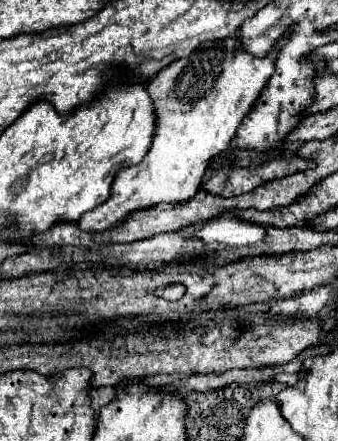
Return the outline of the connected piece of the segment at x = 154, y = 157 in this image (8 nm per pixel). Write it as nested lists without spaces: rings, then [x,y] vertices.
[[[232,36],[228,40],[218,40],[216,44],[202,44],[200,48],[196,48],[196,52],[192,52],[192,56],[180,58],[180,60],[168,64],[166,68],[162,68],[152,78],[152,82],[148,86],[152,98],[156,100],[154,106],[156,106],[156,114],[158,114],[156,134],[154,134],[150,152],[144,156],[144,160],[140,164],[122,168],[116,174],[110,198],[104,204],[100,204],[96,210],[86,212],[78,220],[78,226],[82,230],[102,232],[102,230],[114,226],[116,222],[124,220],[134,210],[142,210],[142,208],[154,206],[158,202],[184,202],[184,200],[192,198],[202,182],[202,176],[204,176],[210,160],[214,156],[218,156],[222,150],[232,146],[232,142],[236,138],[236,130],[244,120],[244,114],[248,114],[254,108],[260,92],[272,78],[278,52],[280,52],[280,44],[276,44],[276,48],[272,48],[272,52],[268,56],[256,58],[252,54],[242,52],[238,38]]]

